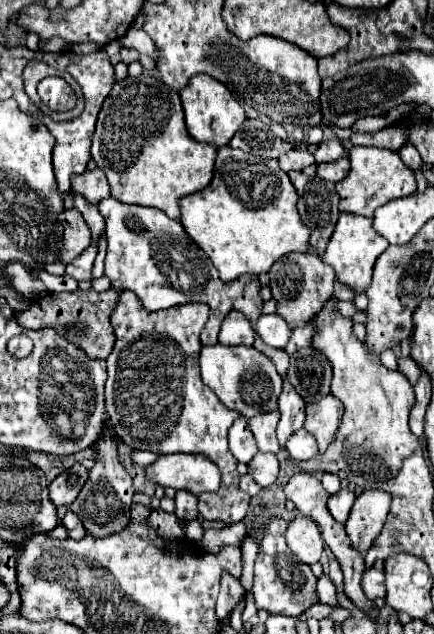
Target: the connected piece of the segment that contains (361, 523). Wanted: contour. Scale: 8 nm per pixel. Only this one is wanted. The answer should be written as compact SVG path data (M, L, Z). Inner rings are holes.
M363 490L357 496L345 528L349 540L361 554L369 550L369 546L381 532L385 518L389 514L389 506L391 506L389 492L383 490Z

